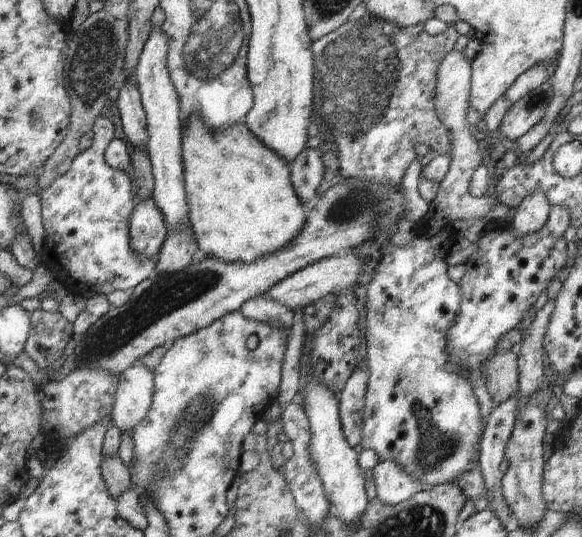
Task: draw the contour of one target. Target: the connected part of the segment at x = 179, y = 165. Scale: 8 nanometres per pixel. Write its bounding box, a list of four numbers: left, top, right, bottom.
[134,25,189,231]

